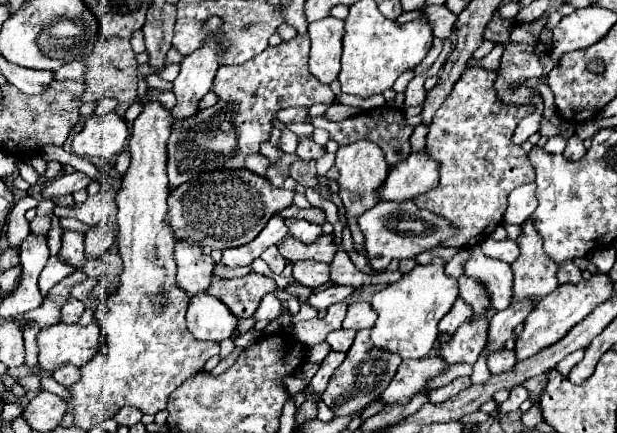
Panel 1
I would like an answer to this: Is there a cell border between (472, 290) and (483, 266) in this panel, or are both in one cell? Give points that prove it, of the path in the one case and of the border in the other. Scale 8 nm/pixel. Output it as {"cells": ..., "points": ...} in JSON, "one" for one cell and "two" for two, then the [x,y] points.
{"cells":"two","points":[[464,274],[480,281],[486,286],[491,296],[492,308]]}

